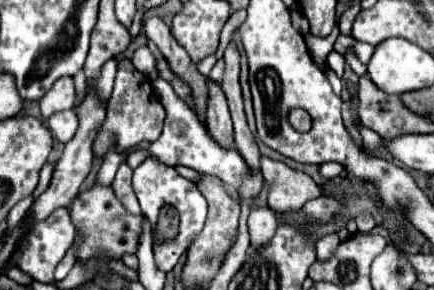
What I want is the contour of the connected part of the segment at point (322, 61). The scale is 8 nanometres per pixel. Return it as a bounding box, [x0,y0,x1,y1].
[305,25,339,71]

